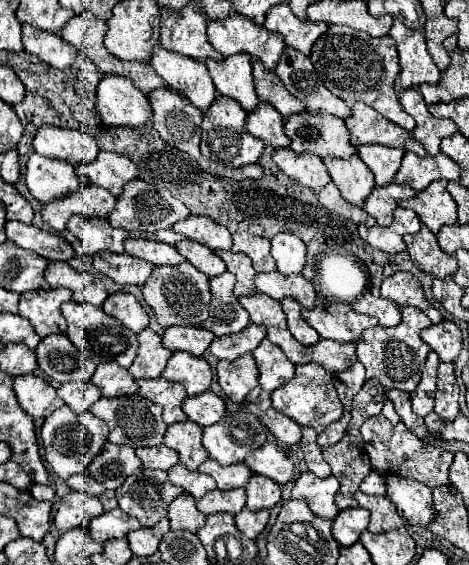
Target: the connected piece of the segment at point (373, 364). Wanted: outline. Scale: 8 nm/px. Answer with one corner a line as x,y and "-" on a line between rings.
414,307
402,309
402,323
398,327
372,327
362,333
362,337
356,341
356,355
358,361
366,367
368,379
378,379
384,389
402,389
402,391
414,391
422,377
422,369
426,363
426,355
430,353
430,347
420,339
420,331
430,327
432,321

